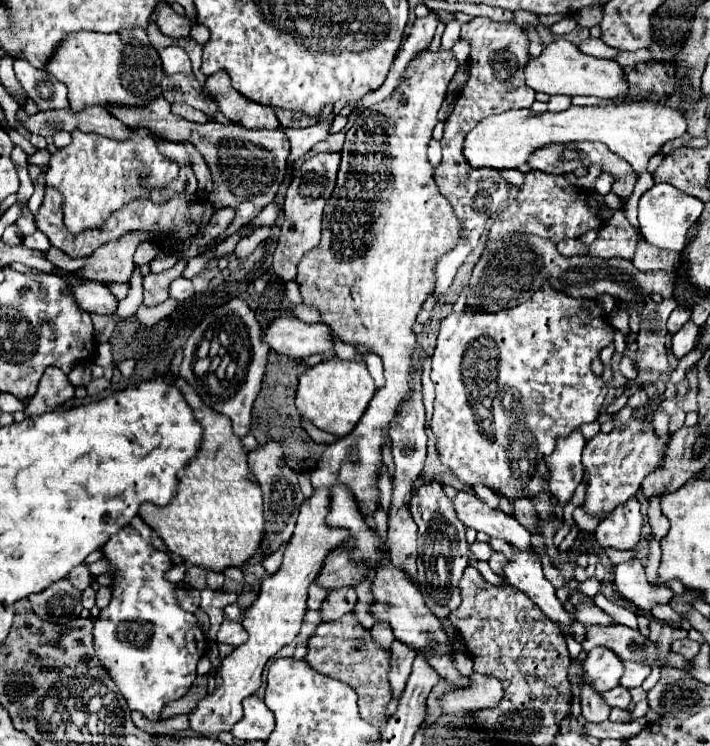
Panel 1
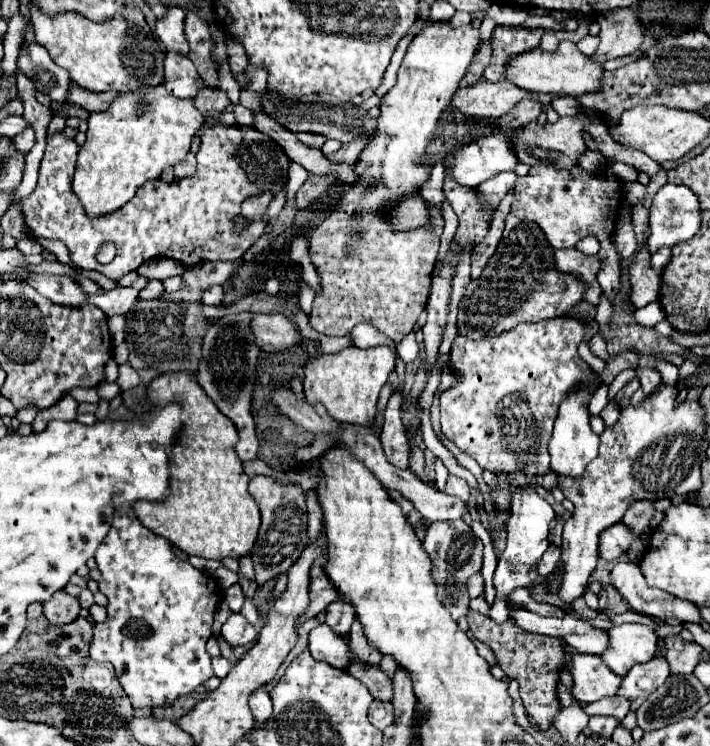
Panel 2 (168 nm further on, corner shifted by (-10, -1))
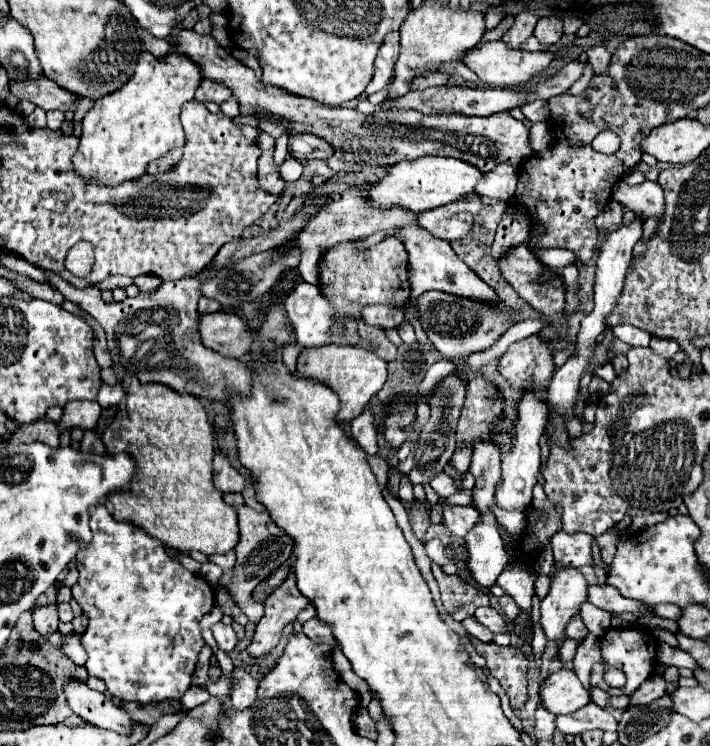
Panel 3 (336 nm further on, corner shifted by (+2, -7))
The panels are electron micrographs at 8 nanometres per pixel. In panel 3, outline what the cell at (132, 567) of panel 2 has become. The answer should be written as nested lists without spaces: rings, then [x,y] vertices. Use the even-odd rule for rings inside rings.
[[[98,504],[90,508],[90,528],[92,528],[92,540],[86,548],[80,548],[80,552],[76,554],[76,568],[80,572],[80,578],[76,582],[76,586],[72,586],[72,596],[74,600],[82,606],[82,612],[88,616],[88,628],[82,634],[82,644],[88,652],[88,662],[86,662],[86,670],[98,678],[102,678],[106,682],[106,688],[110,690],[112,696],[124,700],[124,702],[140,702],[140,704],[150,704],[150,702],[162,702],[162,700],[178,700],[188,688],[190,688],[190,680],[194,674],[194,666],[198,662],[198,654],[204,646],[204,638],[202,638],[202,628],[200,628],[200,620],[204,614],[208,614],[214,608],[214,592],[210,588],[210,584],[200,576],[194,574],[190,570],[186,570],[178,560],[174,560],[164,544],[156,538],[152,538],[150,534],[146,534],[144,530],[140,530],[138,526],[134,526],[132,522],[118,522],[112,518],[108,506]]]

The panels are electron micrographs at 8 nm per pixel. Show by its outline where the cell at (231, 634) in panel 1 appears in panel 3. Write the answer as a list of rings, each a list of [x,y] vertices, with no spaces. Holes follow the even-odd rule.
[[[218,622],[218,624],[212,626],[212,632],[214,632],[214,638],[216,638],[220,650],[224,650],[224,652],[234,650],[238,640],[236,640],[236,632],[232,630],[232,626],[226,626],[226,624]]]

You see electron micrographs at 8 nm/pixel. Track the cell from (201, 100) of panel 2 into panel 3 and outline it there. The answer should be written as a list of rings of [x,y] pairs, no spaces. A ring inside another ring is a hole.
[[[204,78],[200,88],[196,90],[196,100],[198,102],[204,102],[204,100],[212,100],[216,104],[222,104],[224,100],[228,100],[232,96],[232,92],[228,90],[226,84],[220,84],[216,80],[208,80]]]

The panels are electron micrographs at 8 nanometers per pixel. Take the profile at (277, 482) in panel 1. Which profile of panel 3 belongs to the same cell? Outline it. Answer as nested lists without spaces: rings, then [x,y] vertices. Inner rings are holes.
[[[248,506],[238,508],[238,526],[240,526],[240,542],[236,544],[234,552],[238,556],[236,566],[234,566],[234,576],[230,578],[230,584],[226,590],[230,592],[232,600],[238,604],[238,608],[248,616],[250,622],[258,622],[262,618],[262,604],[252,600],[254,588],[270,576],[278,566],[282,566],[290,556],[292,556],[292,540],[282,532],[270,518],[270,514],[256,512]]]

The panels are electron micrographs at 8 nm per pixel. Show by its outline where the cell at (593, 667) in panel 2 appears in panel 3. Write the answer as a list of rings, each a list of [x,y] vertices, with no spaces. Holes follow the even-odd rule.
[[[558,670],[540,684],[540,704],[552,714],[572,714],[590,702],[590,694],[572,670]]]

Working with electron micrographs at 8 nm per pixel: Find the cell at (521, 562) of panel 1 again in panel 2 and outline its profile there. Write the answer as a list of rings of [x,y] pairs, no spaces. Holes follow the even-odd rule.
[[[522,492],[520,502],[512,502],[510,508],[510,520],[506,524],[508,528],[508,542],[504,556],[498,560],[498,568],[494,572],[494,588],[496,588],[496,598],[494,604],[488,612],[496,623],[501,624],[508,619],[510,608],[506,604],[506,598],[512,590],[516,588],[534,588],[538,580],[538,562],[542,560],[542,554],[548,550],[548,534],[550,534],[550,524],[556,520],[554,508],[544,502],[538,494],[534,492]]]

